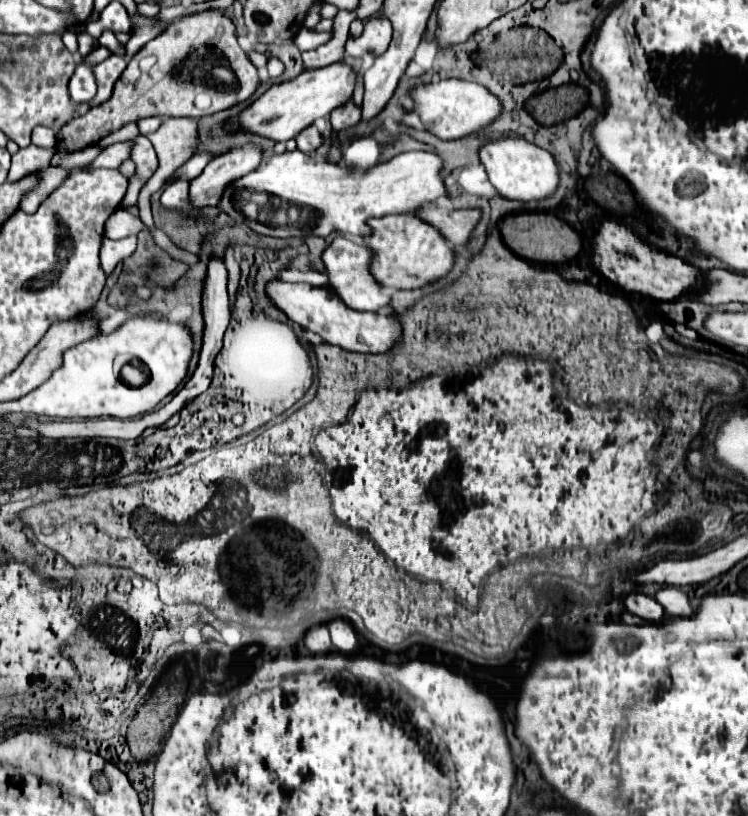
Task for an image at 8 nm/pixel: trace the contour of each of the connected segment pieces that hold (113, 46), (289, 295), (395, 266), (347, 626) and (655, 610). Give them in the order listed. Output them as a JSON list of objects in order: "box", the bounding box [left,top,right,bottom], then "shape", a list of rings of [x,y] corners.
[{"box":[98,31,125,57],"shape":[[[105,31],[98,39],[99,45],[108,48],[112,54],[125,57],[125,46],[123,46],[111,31]]]},{"box":[267,279,401,353],"shape":[[[273,279],[267,283],[267,297],[293,323],[321,335],[325,343],[337,345],[345,351],[383,353],[401,339],[401,325],[397,323],[393,315],[353,311],[325,287],[311,287],[307,283],[285,283],[285,281]]]},{"box":[363,215,453,289],"shape":[[[385,215],[371,219],[371,235],[363,239],[371,249],[371,275],[385,289],[417,289],[425,283],[443,277],[453,265],[453,249],[445,243],[439,231],[415,215]]]},{"box":[327,619,357,653],"shape":[[[333,619],[327,623],[331,633],[331,643],[341,653],[353,653],[357,649],[357,635],[349,621],[345,619]]]},{"box":[623,593,663,621],"shape":[[[629,593],[625,599],[623,599],[623,605],[629,613],[641,617],[641,619],[647,619],[647,621],[661,621],[663,619],[663,607],[659,607],[655,603],[655,599],[647,597],[647,595],[641,595],[641,593]]]}]

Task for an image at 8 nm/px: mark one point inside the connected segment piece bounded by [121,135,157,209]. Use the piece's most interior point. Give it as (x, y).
(143, 155)

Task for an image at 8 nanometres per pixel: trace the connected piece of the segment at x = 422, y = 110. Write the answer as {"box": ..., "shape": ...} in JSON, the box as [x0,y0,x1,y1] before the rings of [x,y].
{"box":[409,79,501,139],"shape":[[[441,79],[433,83],[419,83],[409,89],[413,101],[413,111],[423,123],[431,123],[431,133],[439,139],[459,139],[473,131],[489,125],[499,113],[501,105],[495,95],[491,95],[483,85],[461,81],[461,79]]]}

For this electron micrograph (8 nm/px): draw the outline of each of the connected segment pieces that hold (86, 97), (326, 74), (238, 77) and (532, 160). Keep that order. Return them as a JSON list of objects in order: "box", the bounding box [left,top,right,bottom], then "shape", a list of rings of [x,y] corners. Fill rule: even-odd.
[{"box":[68,65,97,103],"shape":[[[79,65],[75,75],[69,81],[68,90],[73,103],[89,103],[97,91],[97,83],[91,69],[85,65]]]},{"box":[223,63,355,143],"shape":[[[333,63],[333,65],[321,67],[321,69],[303,71],[301,75],[297,75],[291,81],[283,81],[283,83],[269,87],[249,107],[245,107],[235,117],[227,119],[223,123],[223,131],[229,135],[243,131],[243,133],[267,137],[275,143],[289,141],[295,135],[299,135],[307,125],[311,125],[315,119],[325,117],[327,113],[331,113],[335,107],[343,105],[353,95],[351,77],[355,79],[355,73],[345,63]]]},{"box":[57,11,259,151],"shape":[[[201,11],[187,15],[183,19],[173,21],[165,27],[161,35],[151,39],[127,65],[123,71],[119,83],[115,83],[113,95],[107,103],[101,103],[99,107],[91,107],[85,115],[79,115],[71,119],[67,125],[63,125],[57,131],[57,149],[63,151],[81,151],[85,147],[91,147],[91,143],[99,143],[103,135],[109,135],[111,131],[117,131],[119,127],[139,121],[143,117],[203,117],[211,115],[223,109],[229,109],[237,103],[243,103],[253,95],[253,91],[259,85],[257,69],[245,55],[245,51],[237,43],[235,25],[229,17],[225,17],[219,11]]]},{"box":[479,137,559,201],"shape":[[[521,137],[493,139],[485,143],[483,147],[479,147],[479,157],[487,169],[489,181],[493,183],[493,187],[497,189],[501,197],[517,199],[517,201],[545,199],[559,185],[559,171],[557,171],[553,155]]]}]

